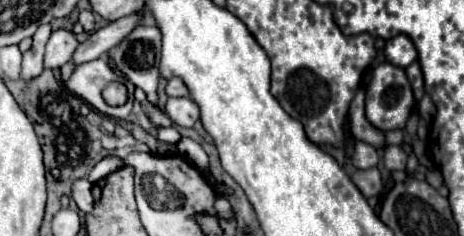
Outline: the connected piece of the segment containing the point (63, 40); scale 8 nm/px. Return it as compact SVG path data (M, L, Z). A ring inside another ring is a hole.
M65 29L53 31L47 43L47 49L45 49L45 69L59 69L67 61L71 61L77 45L79 41L75 39L73 33Z

